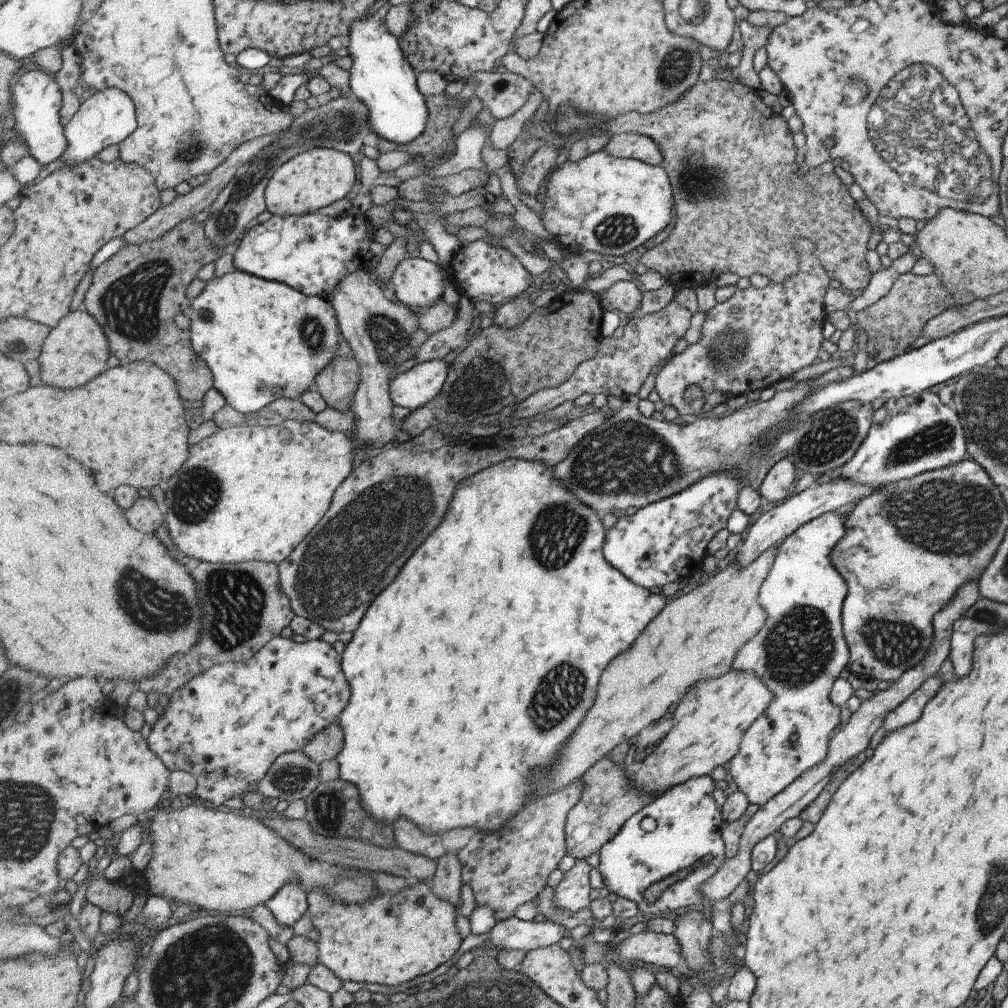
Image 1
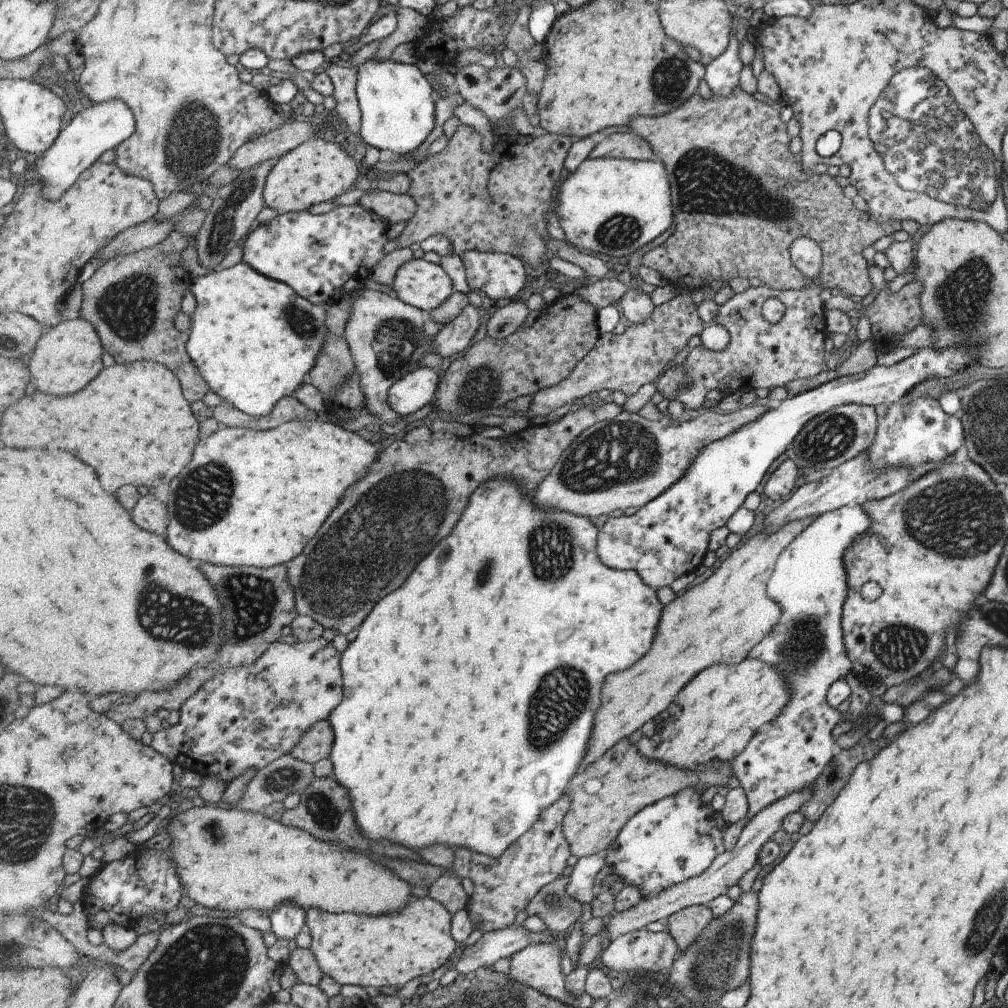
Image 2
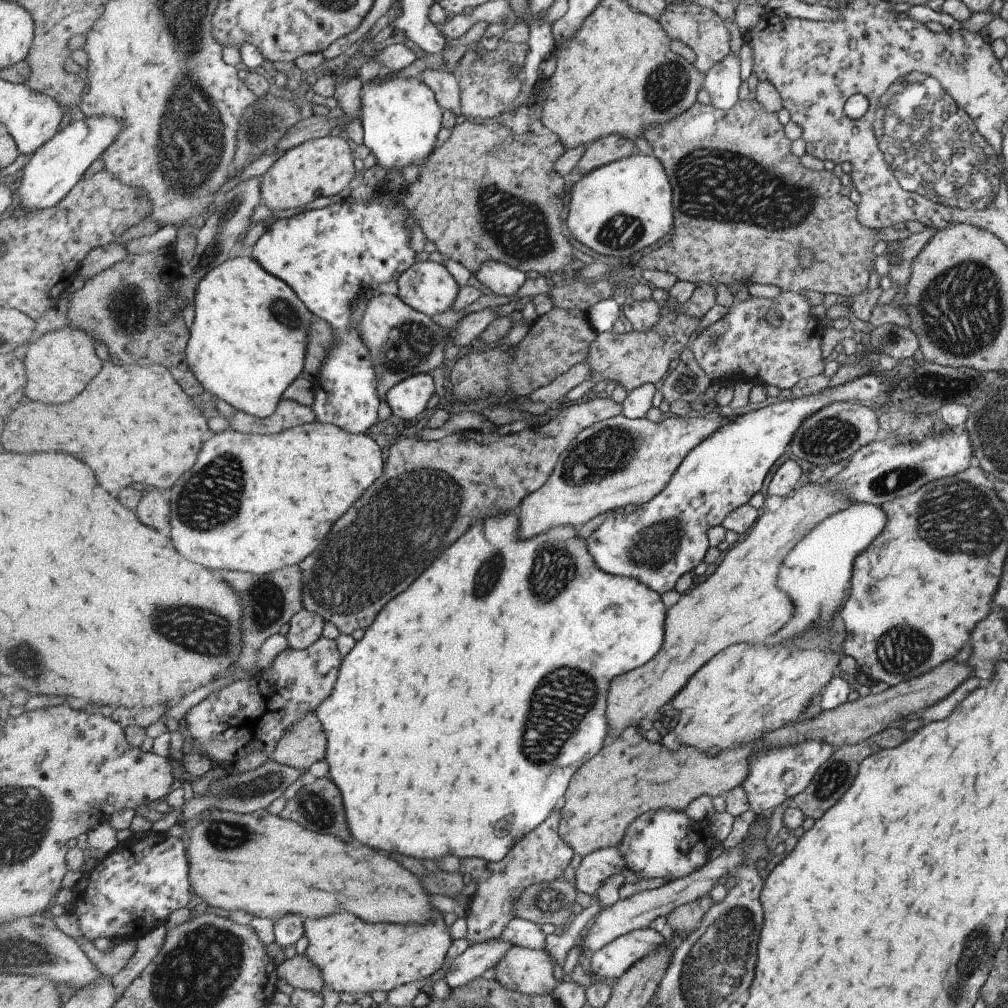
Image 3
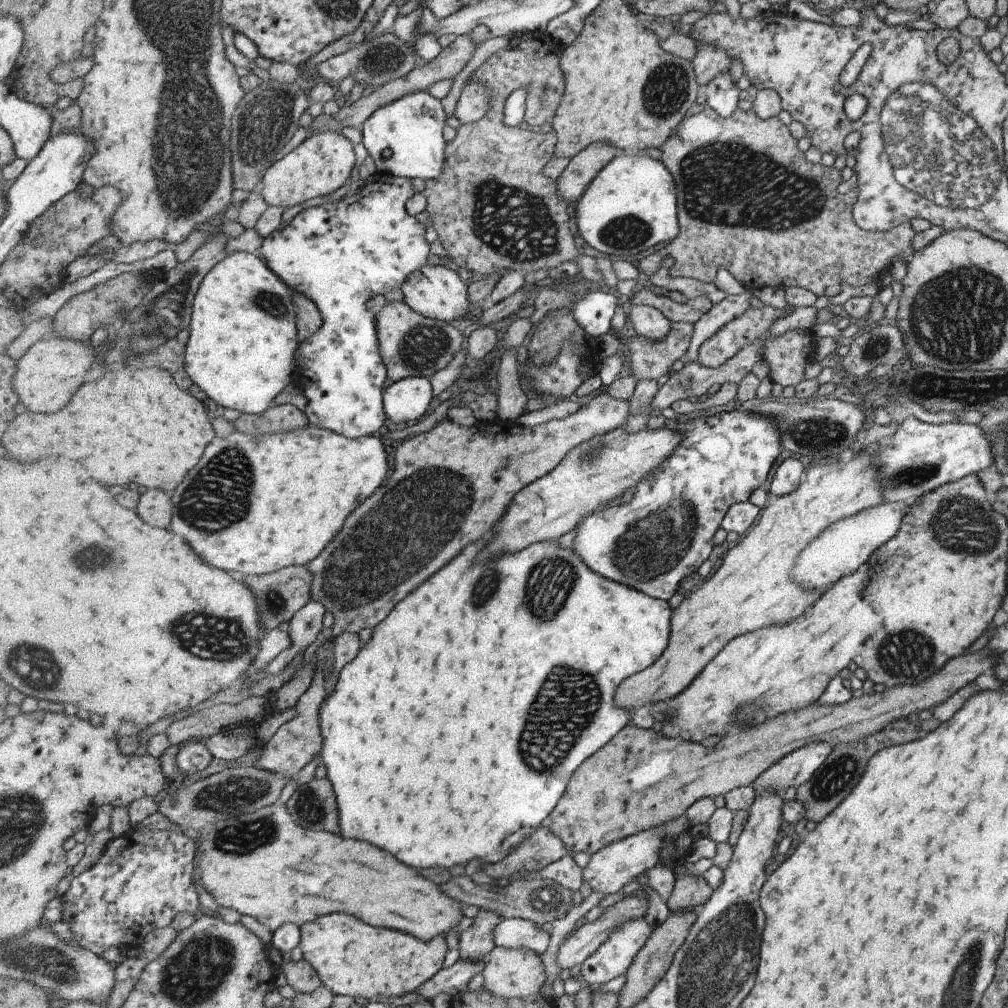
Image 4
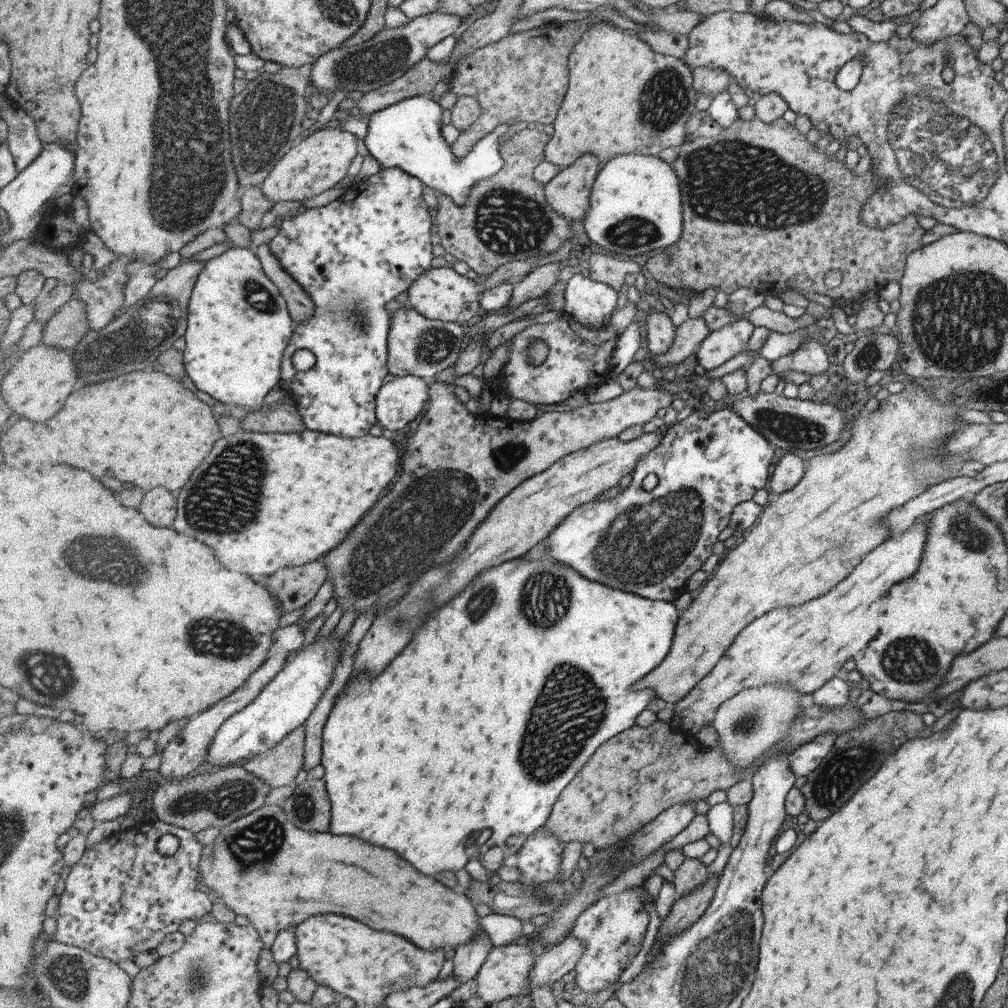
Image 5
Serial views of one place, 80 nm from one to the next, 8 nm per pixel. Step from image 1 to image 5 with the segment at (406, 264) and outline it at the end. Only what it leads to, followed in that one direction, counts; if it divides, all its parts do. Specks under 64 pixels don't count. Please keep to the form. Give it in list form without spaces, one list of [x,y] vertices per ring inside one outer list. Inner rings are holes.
[[[447,266],[431,267],[415,280],[407,293],[408,303],[419,314],[444,323],[459,323],[464,327],[477,319],[477,310],[481,305],[479,285]]]

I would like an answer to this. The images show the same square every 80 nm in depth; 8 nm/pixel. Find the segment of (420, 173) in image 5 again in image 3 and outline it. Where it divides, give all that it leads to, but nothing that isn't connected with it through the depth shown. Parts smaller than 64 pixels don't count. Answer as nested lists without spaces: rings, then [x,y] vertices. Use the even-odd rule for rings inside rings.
[[[384,67],[362,88],[364,144],[373,152],[377,164],[385,168],[405,168],[414,162],[421,169],[436,151],[437,134],[443,126],[443,108],[435,91],[419,78],[383,77],[388,73],[392,71]]]

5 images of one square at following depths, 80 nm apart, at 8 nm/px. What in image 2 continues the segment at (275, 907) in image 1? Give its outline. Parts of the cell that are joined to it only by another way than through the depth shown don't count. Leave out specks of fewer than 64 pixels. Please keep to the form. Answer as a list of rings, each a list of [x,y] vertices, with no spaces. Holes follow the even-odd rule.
[[[283,903],[281,907],[277,907],[269,914],[269,918],[272,932],[279,938],[289,940],[293,940],[308,922],[308,914],[305,912],[305,908],[293,903]]]

